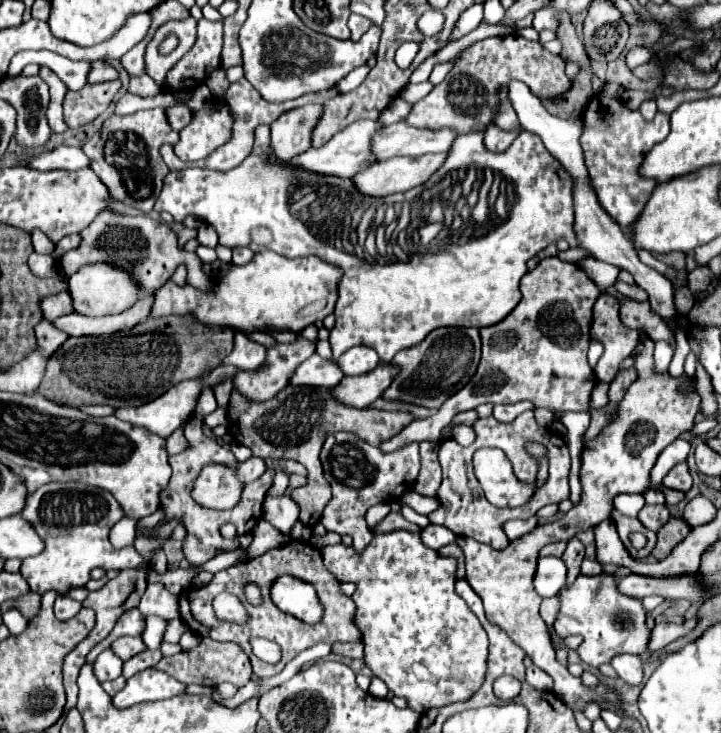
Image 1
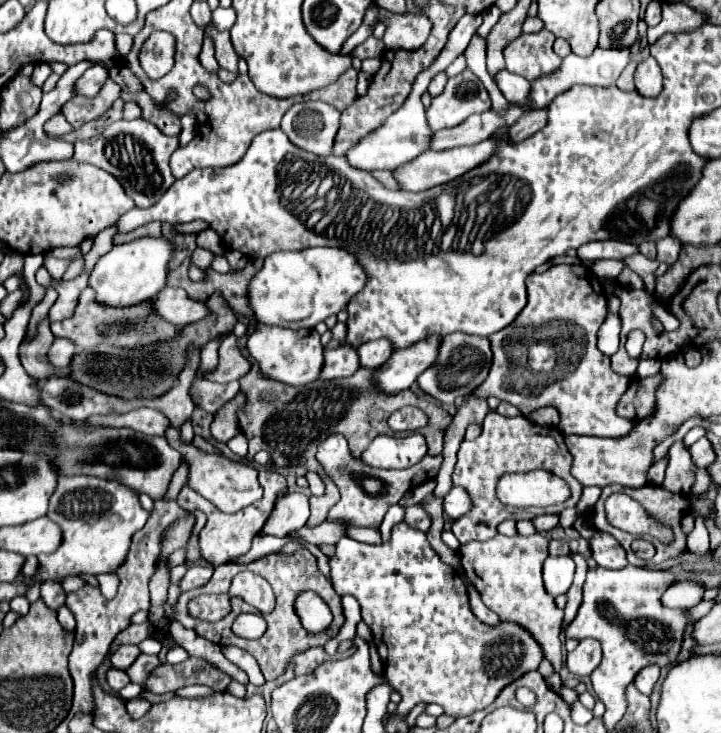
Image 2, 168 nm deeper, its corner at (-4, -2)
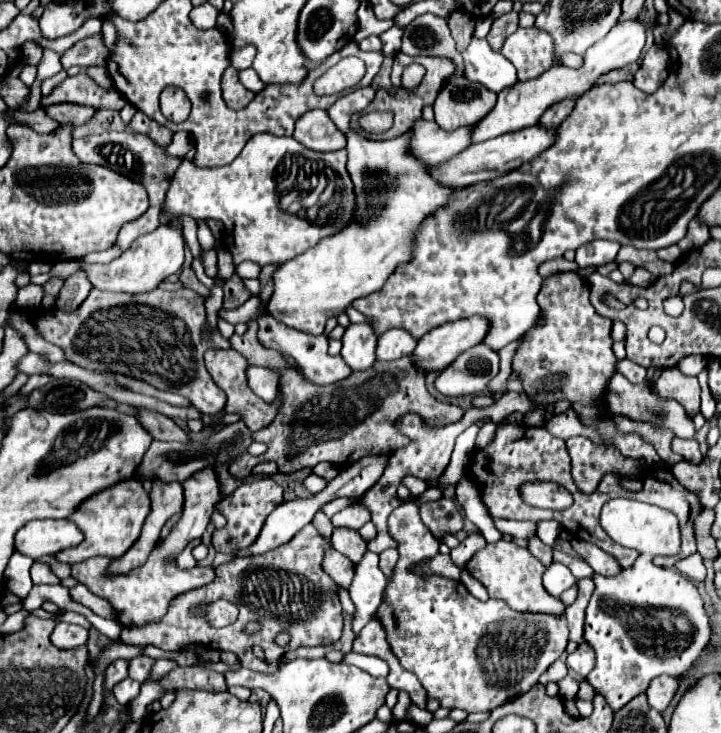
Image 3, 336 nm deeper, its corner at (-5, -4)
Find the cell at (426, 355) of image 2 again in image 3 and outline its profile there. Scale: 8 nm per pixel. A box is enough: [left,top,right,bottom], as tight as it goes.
[413,318,487,372]

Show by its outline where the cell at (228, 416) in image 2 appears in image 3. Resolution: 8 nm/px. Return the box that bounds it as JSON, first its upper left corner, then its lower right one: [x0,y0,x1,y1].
[205,350,279,432]

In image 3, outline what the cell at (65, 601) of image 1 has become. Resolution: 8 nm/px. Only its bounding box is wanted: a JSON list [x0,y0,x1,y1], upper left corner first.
[51,622,89,648]

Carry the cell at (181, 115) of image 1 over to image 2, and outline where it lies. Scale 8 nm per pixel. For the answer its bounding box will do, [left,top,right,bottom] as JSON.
[122,92,182,136]

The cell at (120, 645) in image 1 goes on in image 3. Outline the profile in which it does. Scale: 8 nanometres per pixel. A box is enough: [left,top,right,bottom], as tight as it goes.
[105,660,129,690]

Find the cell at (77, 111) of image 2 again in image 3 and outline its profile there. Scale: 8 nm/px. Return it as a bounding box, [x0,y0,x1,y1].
[47,104,97,126]

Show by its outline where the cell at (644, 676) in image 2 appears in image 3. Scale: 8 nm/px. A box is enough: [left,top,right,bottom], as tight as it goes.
[647,674,677,712]

